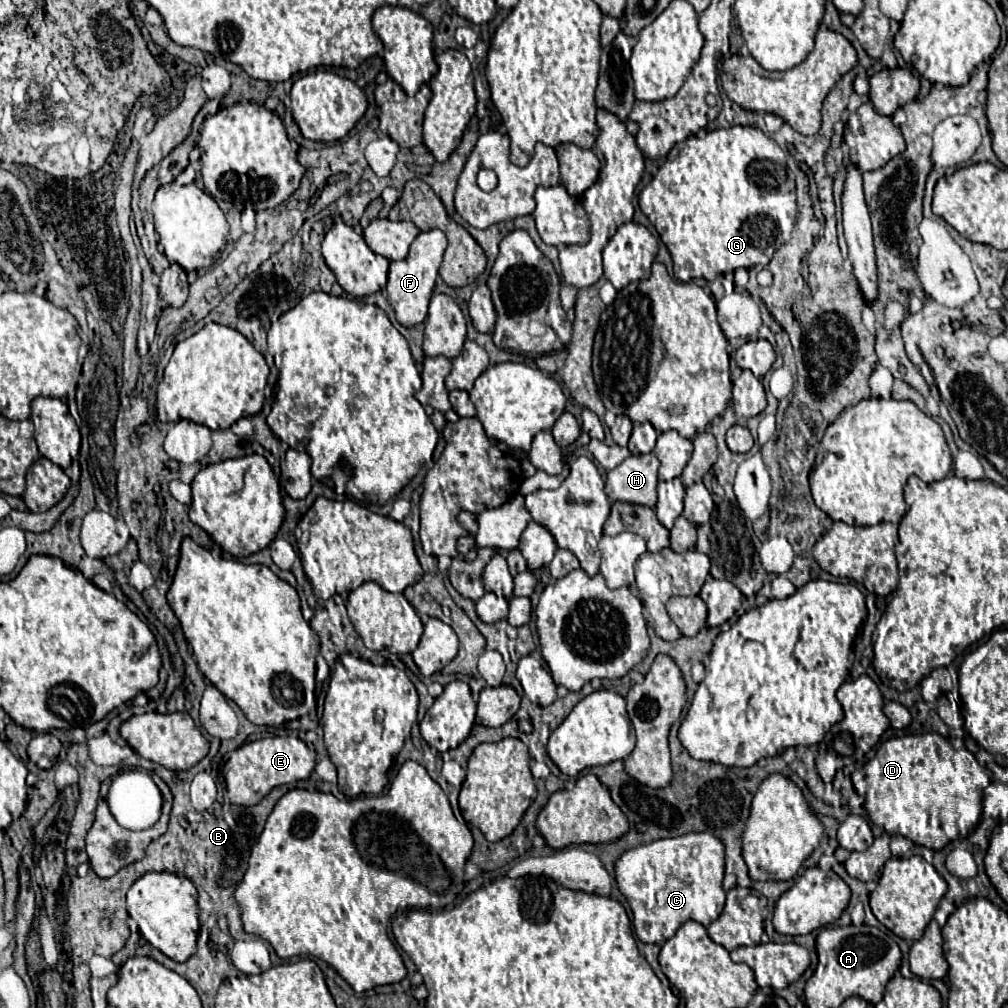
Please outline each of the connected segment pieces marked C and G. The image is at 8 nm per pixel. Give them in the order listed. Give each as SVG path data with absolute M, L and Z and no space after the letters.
M687 833L671 839L657 839L647 845L627 849L615 861L615 881L633 911L633 925L637 937L643 943L663 945L667 939L675 935L679 925L683 925L689 919L709 927L709 923L721 915L725 905L723 873L721 873L721 867L725 867L723 857L725 857L725 845L713 833Z
M755 127L715 129L705 137L687 137L679 141L659 167L653 181L639 193L641 211L655 225L661 241L673 257L673 273L679 281L707 279L739 267L767 265L773 253L789 241L797 221L795 175L787 175L787 157L783 149Z

